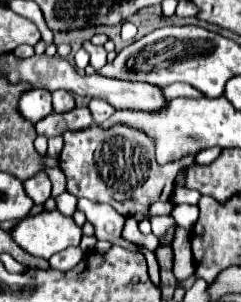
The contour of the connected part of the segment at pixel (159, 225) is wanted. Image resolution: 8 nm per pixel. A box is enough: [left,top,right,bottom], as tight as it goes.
[150,215,176,237]

